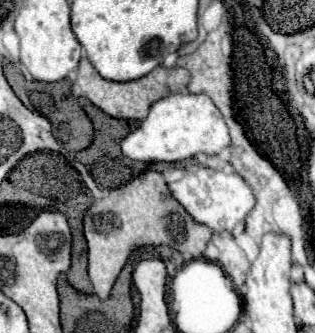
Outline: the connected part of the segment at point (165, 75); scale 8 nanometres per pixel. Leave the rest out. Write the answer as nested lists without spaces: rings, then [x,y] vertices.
[[[83,57],[77,69],[77,79],[73,83],[73,95],[75,97],[85,97],[89,99],[95,107],[99,107],[103,113],[107,113],[109,117],[115,119],[127,119],[127,121],[143,121],[145,115],[149,113],[149,107],[157,101],[163,99],[171,93],[179,93],[187,87],[189,83],[189,73],[183,67],[173,67],[173,69],[165,69],[165,67],[155,67],[149,75],[129,81],[129,83],[115,83],[115,81],[107,81],[103,79],[95,67]]]

